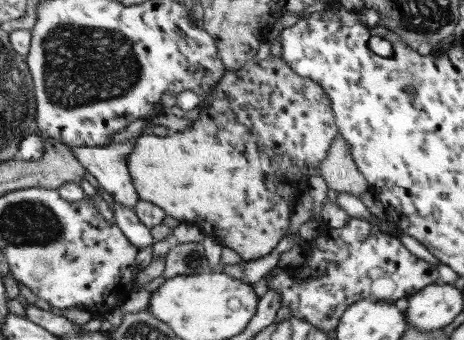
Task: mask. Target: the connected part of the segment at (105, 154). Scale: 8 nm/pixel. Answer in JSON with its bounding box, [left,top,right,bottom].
[71,139,138,207]

